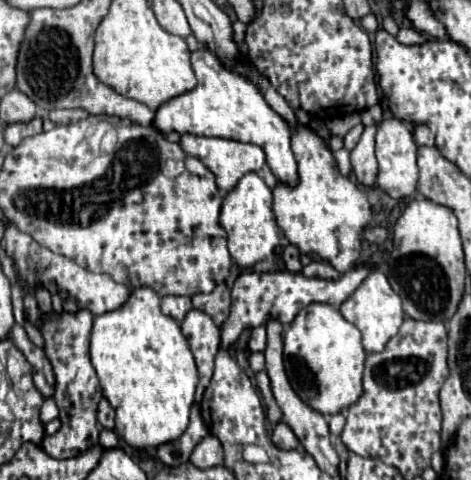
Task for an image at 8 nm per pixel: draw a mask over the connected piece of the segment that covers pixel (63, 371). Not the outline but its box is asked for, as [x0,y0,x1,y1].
[42,310,102,458]

